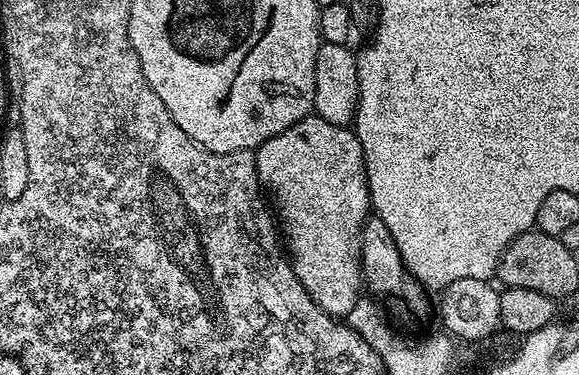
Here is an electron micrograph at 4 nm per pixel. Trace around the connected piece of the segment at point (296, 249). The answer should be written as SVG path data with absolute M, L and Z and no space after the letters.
M313 113L290 125L290 129L278 133L278 137L270 137L270 141L257 147L254 154L260 182L267 190L269 187L276 198L274 211L282 224L283 238L284 235L288 238L286 251L290 256L292 271L298 277L298 281L302 281L306 293L310 293L310 297L327 315L347 317L362 299L360 246L364 222L368 220L372 211L364 150L355 130L351 126L330 125L330 121Z

